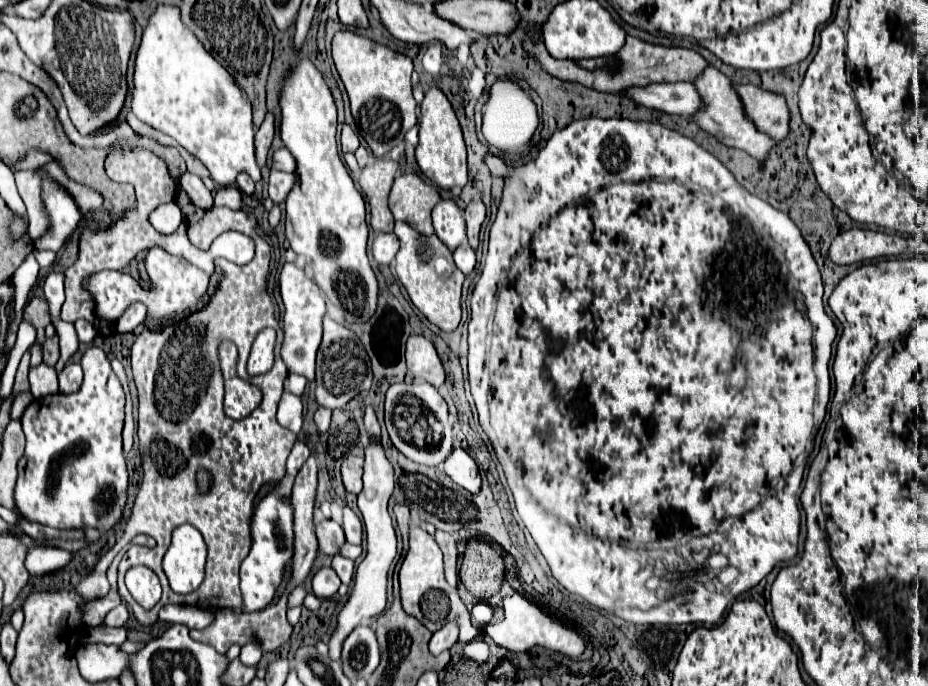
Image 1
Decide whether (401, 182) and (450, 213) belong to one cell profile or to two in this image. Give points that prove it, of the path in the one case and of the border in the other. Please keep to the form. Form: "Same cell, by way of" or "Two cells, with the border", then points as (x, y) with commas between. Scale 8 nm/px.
Two cells, with the border (435, 235), (435, 230), (431, 219), (431, 213), (434, 209), (434, 206), (436, 206), (436, 204), (438, 204), (438, 202), (443, 197)

